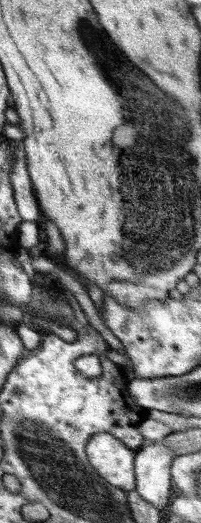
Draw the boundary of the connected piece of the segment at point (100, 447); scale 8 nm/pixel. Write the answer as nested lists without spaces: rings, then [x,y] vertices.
[[[109,432],[89,438],[85,453],[99,475],[116,488],[132,491],[135,488],[135,451]]]

